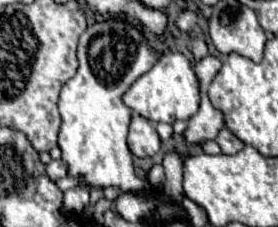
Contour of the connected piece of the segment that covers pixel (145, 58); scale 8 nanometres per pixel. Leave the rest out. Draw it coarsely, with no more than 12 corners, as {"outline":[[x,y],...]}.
{"outline":[[96,23],[62,87],[58,147],[80,187],[150,193],[126,145],[136,27]]}

